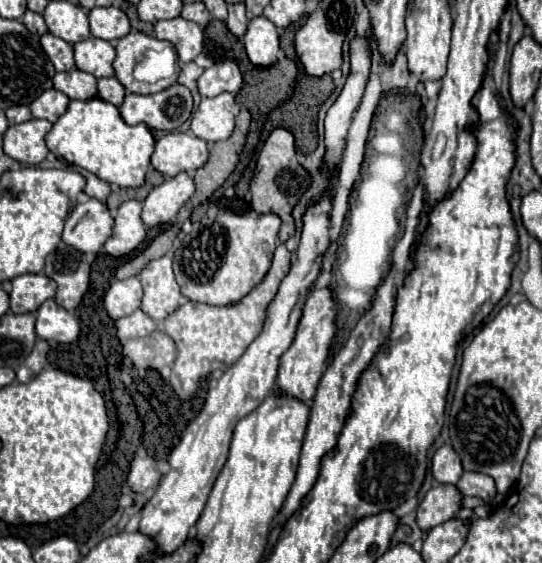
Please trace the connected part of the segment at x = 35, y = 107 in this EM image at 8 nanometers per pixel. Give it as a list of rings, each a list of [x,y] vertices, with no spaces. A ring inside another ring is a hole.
[[[51,88],[31,104],[31,112],[33,118],[45,118],[49,122],[55,122],[67,110],[67,106],[69,106],[69,98],[63,92]]]

